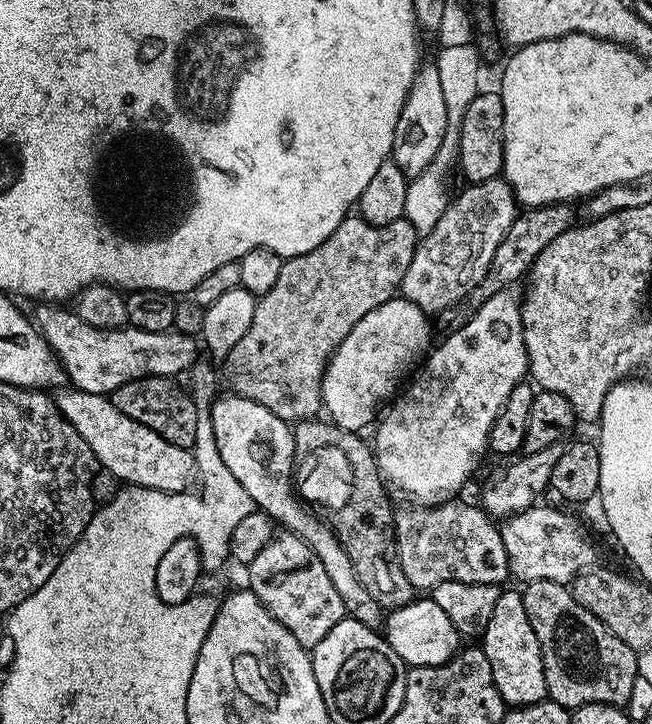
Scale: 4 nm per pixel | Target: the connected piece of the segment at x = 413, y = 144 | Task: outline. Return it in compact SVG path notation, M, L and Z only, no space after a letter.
M424 62L417 70L410 94L402 106L402 114L394 130L394 146L390 158L405 176L411 178L422 174L434 154L438 154L438 146L442 146L442 134L446 134L446 101L442 98L442 81L438 79L435 63Z

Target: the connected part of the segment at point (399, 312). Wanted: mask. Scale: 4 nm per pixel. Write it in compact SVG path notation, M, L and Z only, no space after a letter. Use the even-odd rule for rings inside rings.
M403 296L392 297L382 306L376 307L366 314L365 318L362 318L361 322L358 322L353 330L350 330L350 334L336 348L327 369L324 371L321 403L325 413L330 414L329 419L347 433L363 431L362 428L369 423L370 426L375 421L376 410L379 408L380 402L391 399L399 389L397 381L405 375L406 378L413 371L412 366L416 363L419 365L427 355L432 344L430 330L432 331L432 324L427 313Z

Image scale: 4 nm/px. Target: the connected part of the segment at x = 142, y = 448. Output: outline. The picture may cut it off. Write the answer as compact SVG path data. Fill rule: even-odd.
M79 390L61 391L55 397L57 410L82 434L82 442L90 446L96 456L97 465L112 476L117 476L125 485L137 484L139 488L162 490L163 492L186 492L193 487L197 479L196 458L189 449L174 446L154 434L150 426L126 418L118 406L114 406L108 396L99 396Z

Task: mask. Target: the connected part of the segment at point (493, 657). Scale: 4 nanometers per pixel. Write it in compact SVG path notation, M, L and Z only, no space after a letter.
M501 591L498 603L494 606L494 614L490 614L490 622L484 631L482 647L486 654L486 662L490 662L494 686L504 699L505 705L521 708L534 706L548 699L542 646L538 646L534 626L530 626L530 618L526 618L524 598L519 591Z

